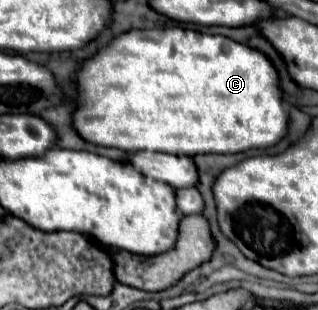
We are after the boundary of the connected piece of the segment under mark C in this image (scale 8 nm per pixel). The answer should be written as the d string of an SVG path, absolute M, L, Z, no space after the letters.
M168 27L168 29L134 29L128 31L120 37L116 37L110 45L106 45L98 55L94 55L90 61L82 65L82 69L76 75L80 93L82 93L82 103L78 111L74 113L74 127L78 133L96 143L96 145L106 145L106 147L118 147L122 151L162 151L162 153L188 153L188 155L198 155L198 153L242 153L248 149L268 149L274 147L278 141L282 141L288 135L290 129L290 113L284 107L284 91L280 87L280 75L278 69L272 65L272 61L258 49L252 49L244 43L232 41L222 35L206 35L198 33L192 29L182 29L182 27Z

